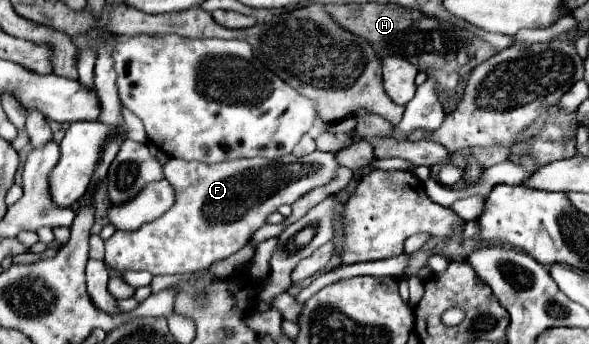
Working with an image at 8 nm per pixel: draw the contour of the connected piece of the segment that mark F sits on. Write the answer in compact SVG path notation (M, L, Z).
M314 151L306 157L284 155L276 161L236 159L222 163L198 163L168 159L164 177L176 189L176 203L156 221L136 231L120 231L108 239L106 265L116 271L148 271L152 275L194 273L210 263L230 257L242 249L252 233L266 225L270 213L280 205L292 205L314 187L326 185L338 169L334 153Z

